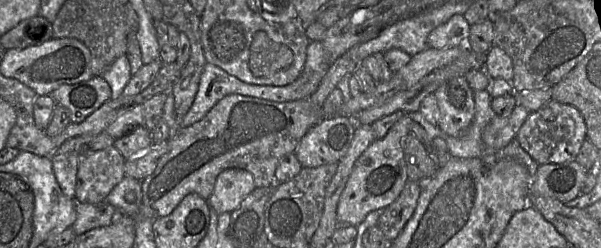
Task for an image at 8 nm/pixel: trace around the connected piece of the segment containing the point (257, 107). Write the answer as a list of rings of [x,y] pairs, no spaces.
[[[230,94],[219,100],[209,112],[198,122],[188,127],[180,127],[167,141],[168,151],[164,154],[157,164],[154,172],[141,180],[142,201],[141,201],[141,215],[143,217],[156,219],[161,216],[170,214],[188,194],[195,193],[208,200],[214,190],[216,179],[218,175],[226,169],[238,168],[250,172],[254,178],[256,188],[276,187],[279,183],[276,180],[276,169],[281,159],[290,153],[294,153],[299,142],[305,134],[324,117],[321,112],[321,107],[315,106],[309,98],[303,98],[290,102],[274,102],[257,97],[243,96],[239,94]]]

